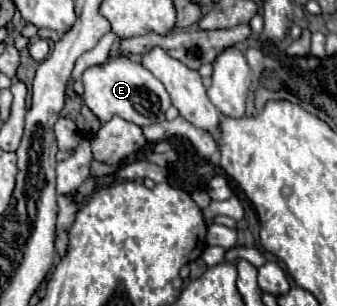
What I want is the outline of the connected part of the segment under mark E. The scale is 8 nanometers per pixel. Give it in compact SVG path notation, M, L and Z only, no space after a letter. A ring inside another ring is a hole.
M117 55L101 65L93 65L83 73L85 85L85 105L99 117L101 123L107 123L113 115L135 123L139 127L149 127L161 123L165 119L165 111L171 107L171 99L163 87L163 83L153 77L141 63L131 61L129 57Z

